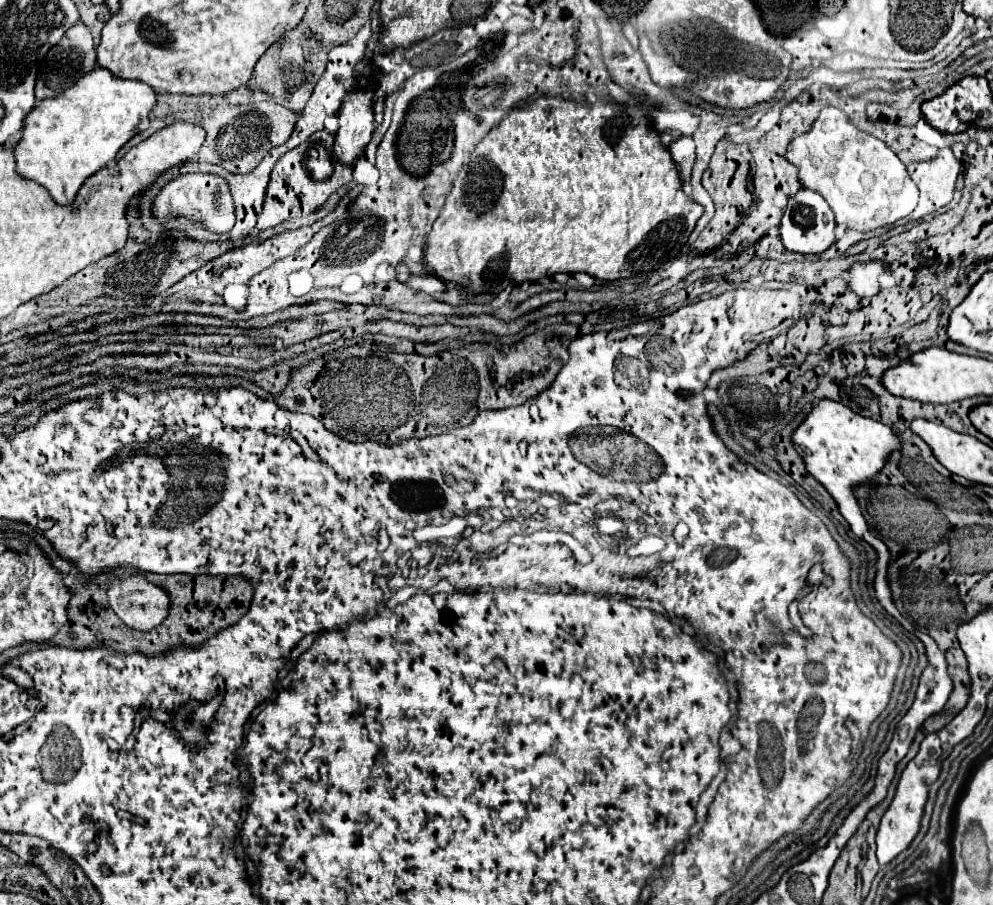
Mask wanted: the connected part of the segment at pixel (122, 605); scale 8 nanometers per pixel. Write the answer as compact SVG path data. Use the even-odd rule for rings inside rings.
M132 574L128 578L116 578L114 582L108 584L106 592L110 598L112 610L118 614L120 620L128 620L126 626L130 626L130 628L146 632L146 630L156 628L168 616L168 594L162 588L158 588L156 584L148 582L146 576Z

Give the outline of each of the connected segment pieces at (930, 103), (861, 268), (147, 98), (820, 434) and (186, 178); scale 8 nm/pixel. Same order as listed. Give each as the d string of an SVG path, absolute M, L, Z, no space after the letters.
M938 96L926 100L922 104L922 114L928 120L928 124L940 132L962 132L966 128L960 124L960 114L954 108L952 96Z
M866 260L854 262L848 270L846 288L860 298L874 298L880 292L880 276L890 272L886 260Z
M96 66L88 74L84 74L72 88L62 92L56 98L42 100L26 118L24 118L24 134L16 144L16 164L18 172L30 180L42 184L54 202L58 204L72 204L78 188L82 182L98 172L100 168L108 166L118 150L136 134L144 132L150 126L150 112L156 106L156 92L152 86L144 84L142 80L126 80L114 76L110 70Z
M824 398L794 430L792 448L804 460L806 472L820 480L830 496L852 496L850 488L880 472L888 454L900 448L900 440L886 424L860 416L842 402Z
M184 174L170 182L154 200L154 212L164 222L176 216L192 218L214 232L228 232L234 226L234 206L228 192L228 182L210 174Z

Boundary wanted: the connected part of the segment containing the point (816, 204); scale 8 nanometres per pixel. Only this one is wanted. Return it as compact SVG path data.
M800 188L794 196L788 198L788 206L780 222L780 238L784 248L790 252L820 254L834 244L834 226L834 214L828 208L826 200L808 188Z

